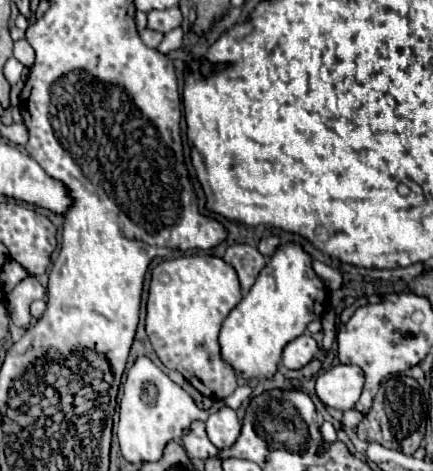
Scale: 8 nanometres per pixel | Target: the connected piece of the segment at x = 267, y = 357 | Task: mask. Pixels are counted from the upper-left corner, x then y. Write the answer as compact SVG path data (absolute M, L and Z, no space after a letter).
M281 244L259 272L251 290L225 318L219 334L223 360L243 378L271 378L277 372L285 344L301 336L309 322L319 320L325 304L327 286L315 274L311 256L299 244Z

